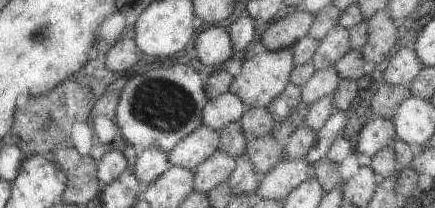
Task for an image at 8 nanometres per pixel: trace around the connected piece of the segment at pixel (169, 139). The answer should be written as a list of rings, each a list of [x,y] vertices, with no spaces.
[[[170,64],[160,68],[150,68],[148,72],[136,74],[126,81],[120,89],[114,120],[122,138],[132,146],[138,145],[143,150],[154,147],[167,153],[182,137],[201,125],[200,111],[208,100],[205,93],[205,82],[198,71],[183,64]]]

